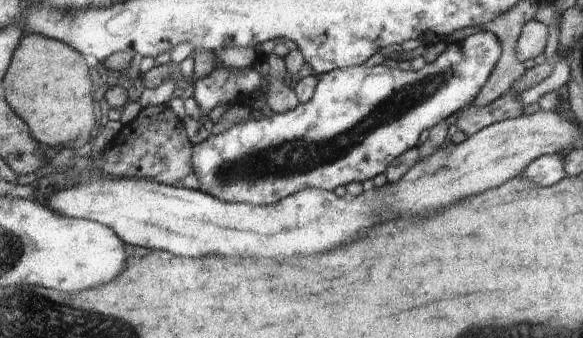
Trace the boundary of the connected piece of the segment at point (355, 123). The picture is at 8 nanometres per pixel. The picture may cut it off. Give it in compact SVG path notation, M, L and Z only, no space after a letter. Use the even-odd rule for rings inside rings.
M491 31L478 32L459 40L456 44L452 43L432 64L425 64L420 69L411 70L399 70L398 68L392 69L388 66L352 66L352 68L336 69L330 73L324 73L319 76L318 85L315 89L315 94L308 100L308 102L299 103L294 110L288 110L288 112L276 113L273 112L269 118L264 115L257 114L253 120L246 122L240 122L232 126L229 130L222 132L221 134L211 134L204 142L200 144L194 144L192 146L192 172L196 175L200 182L198 191L208 193L210 196L216 199L227 201L228 203L247 203L259 206L270 206L280 203L280 200L286 198L286 196L296 195L296 192L304 191L305 189L316 188L326 191L334 191L338 186L347 186L350 182L363 182L367 179L372 179L379 174L384 173L384 170L388 168L388 164L400 156L402 152L410 150L416 146L420 134L424 130L430 130L438 122L448 118L454 113L463 110L465 107L473 105L473 101L478 96L478 92L482 90L482 86L486 83L486 80L490 77L490 74L494 71L498 60L502 54L502 44L498 40L498 36Z

